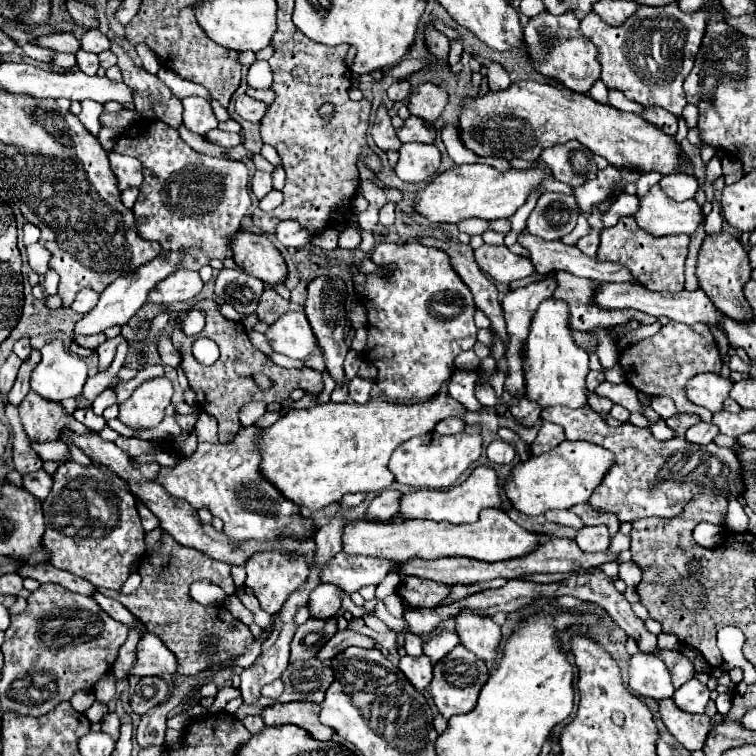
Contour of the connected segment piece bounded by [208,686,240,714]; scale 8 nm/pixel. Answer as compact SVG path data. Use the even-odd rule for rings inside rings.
M222 688L216 694L214 698L214 702L211 707L208 709L209 714L215 714L224 710L228 700L232 700L232 698L236 698L240 694L240 690L236 690L236 688Z

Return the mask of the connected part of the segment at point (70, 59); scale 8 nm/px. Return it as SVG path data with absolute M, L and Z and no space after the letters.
M56 52L56 68L58 70L70 70L74 64L76 64L76 56L74 54L62 54L62 52Z

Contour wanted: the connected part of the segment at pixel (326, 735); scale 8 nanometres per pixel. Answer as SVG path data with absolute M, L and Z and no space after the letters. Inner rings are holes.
M274 702L272 706L262 710L262 720L266 726L282 726L294 724L304 728L314 740L330 740L334 730L320 724L320 705L313 702Z

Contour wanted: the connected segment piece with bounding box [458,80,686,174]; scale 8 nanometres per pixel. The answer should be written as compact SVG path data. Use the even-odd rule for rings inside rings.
M532 80L514 82L506 90L488 90L482 96L474 94L462 100L458 132L462 144L476 156L484 158L526 158L534 162L540 158L544 148L566 144L570 140L578 140L582 146L598 156L604 156L614 166L638 168L644 174L652 170L672 174L678 170L680 158L686 158L672 136L666 136L638 114L598 104L590 96L568 88Z

